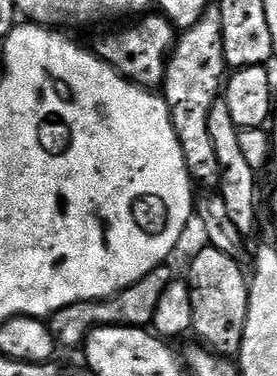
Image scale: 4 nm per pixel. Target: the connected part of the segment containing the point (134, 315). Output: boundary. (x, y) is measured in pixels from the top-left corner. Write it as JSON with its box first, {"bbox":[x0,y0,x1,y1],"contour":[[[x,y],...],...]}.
{"bbox":[47,264,175,347],"contour":[[[166,264],[147,272],[143,280],[131,284],[114,298],[107,298],[103,302],[80,302],[71,304],[67,308],[59,308],[59,312],[49,315],[47,325],[54,343],[61,346],[80,347],[92,330],[100,326],[139,326],[142,328],[152,327],[155,307],[159,305],[159,299],[163,292],[175,280],[172,265]]]}

